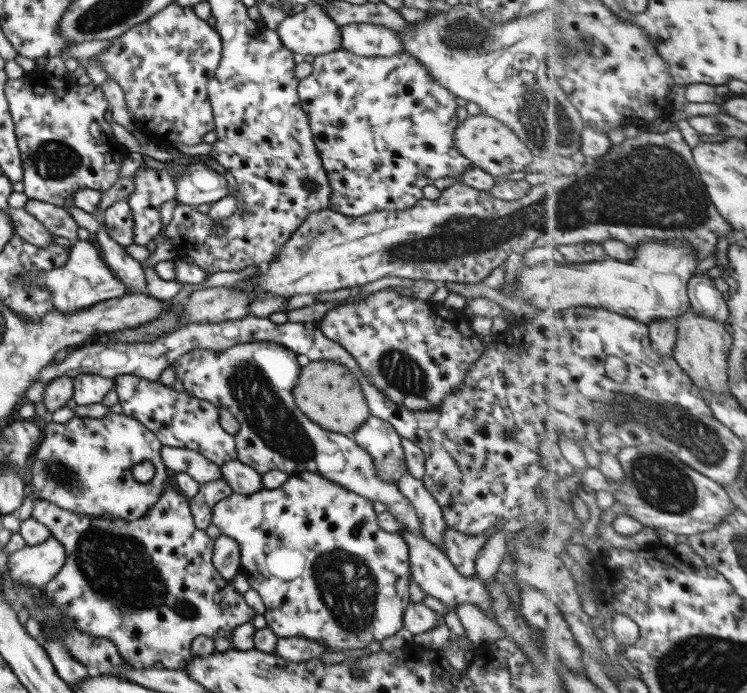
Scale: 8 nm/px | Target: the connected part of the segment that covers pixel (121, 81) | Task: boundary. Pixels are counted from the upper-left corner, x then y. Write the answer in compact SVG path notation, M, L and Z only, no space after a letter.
M176 2L168 4L149 20L129 28L122 36L112 39L112 43L96 55L108 78L114 79L122 87L126 105L134 115L136 129L165 149L176 147L177 142L188 146L198 144L206 133L214 131L207 84L215 76L221 58L222 42L218 31L199 18L193 7L181 7Z

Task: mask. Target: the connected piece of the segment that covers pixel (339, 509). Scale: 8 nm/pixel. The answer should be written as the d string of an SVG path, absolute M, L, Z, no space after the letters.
M302 472L290 475L282 486L273 489L260 489L251 495L241 495L232 493L224 497L220 502L214 504L212 508L212 524L220 529L221 534L226 534L233 538L240 546L240 570L251 586L260 594L264 606L264 618L267 627L274 631L279 639L288 637L304 638L306 640L316 640L322 646L328 646L332 652L344 652L344 650L354 650L354 648L376 647L381 641L394 636L404 624L402 615L404 609L411 602L410 593L410 572L408 545L402 539L400 532L386 532L378 527L378 514L374 511L373 502L350 492L347 488L336 484L321 474L314 472Z

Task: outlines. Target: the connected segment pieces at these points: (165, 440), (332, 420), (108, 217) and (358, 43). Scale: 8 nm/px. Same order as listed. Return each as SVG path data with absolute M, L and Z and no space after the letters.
M123 374L115 376L113 380L123 413L139 420L164 446L188 448L199 452L219 468L229 461L237 460L235 436L220 425L216 405L210 404L208 400L198 400L186 391L178 392L171 386L165 386L159 378L148 380Z
M311 361L301 369L296 383L293 391L295 404L313 423L329 431L350 436L371 415L358 379L338 362Z
M118 200L108 207L104 212L104 224L110 238L118 244L126 246L134 243L134 218L128 201Z
M380 24L341 26L342 49L358 56L392 56L404 52L402 34Z

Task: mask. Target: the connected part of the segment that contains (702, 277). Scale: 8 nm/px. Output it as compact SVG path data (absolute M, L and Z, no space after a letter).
M709 271L698 273L692 277L689 284L691 302L693 308L700 315L710 319L716 319L724 324L730 318L730 308L726 304L726 296L722 290L718 290L714 284L714 279Z

